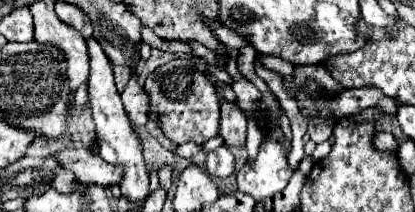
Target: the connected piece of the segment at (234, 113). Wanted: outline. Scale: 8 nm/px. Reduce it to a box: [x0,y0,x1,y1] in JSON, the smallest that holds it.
[220,101,246,149]

